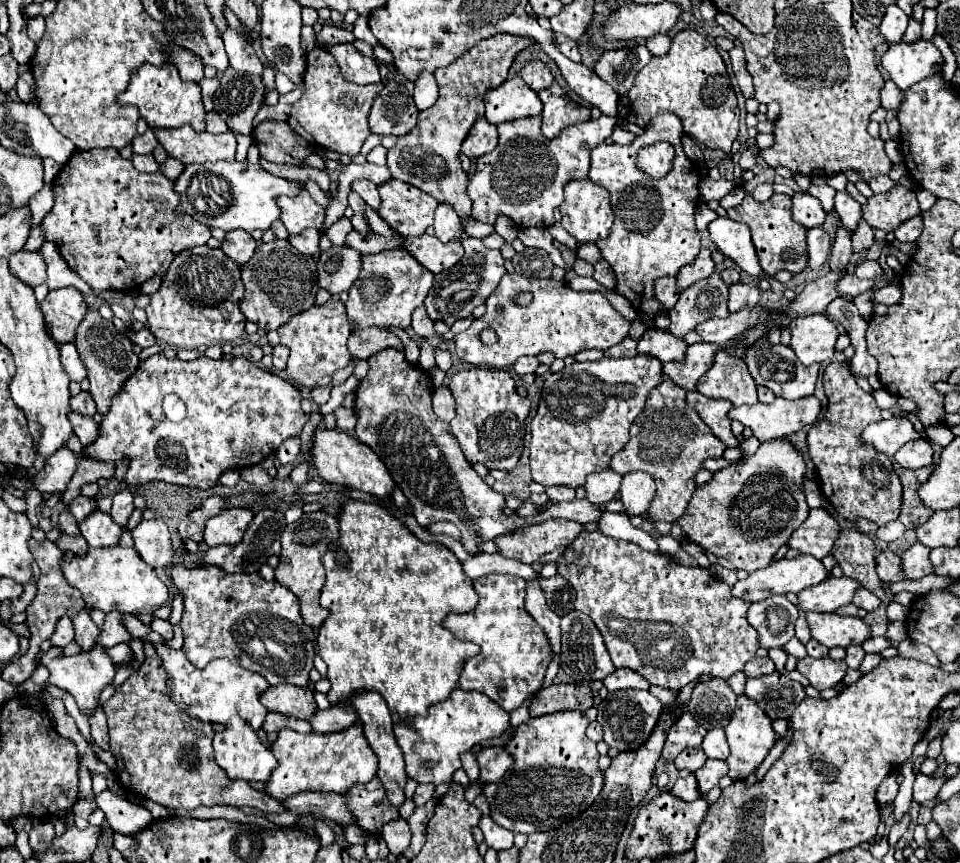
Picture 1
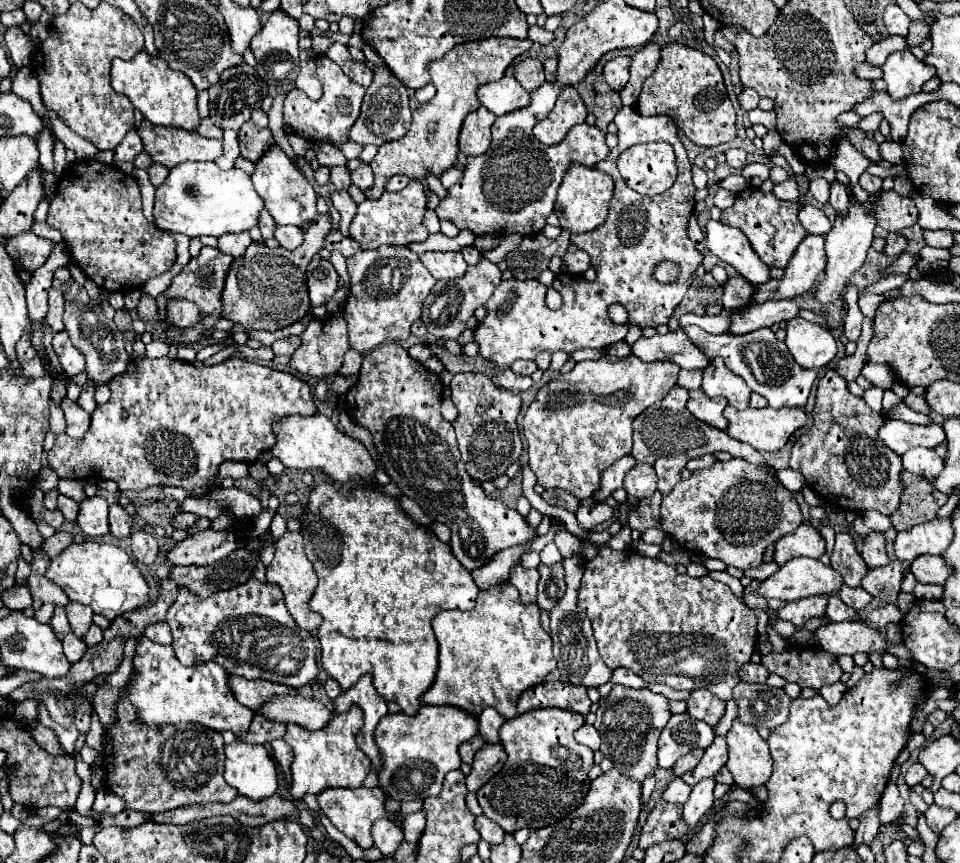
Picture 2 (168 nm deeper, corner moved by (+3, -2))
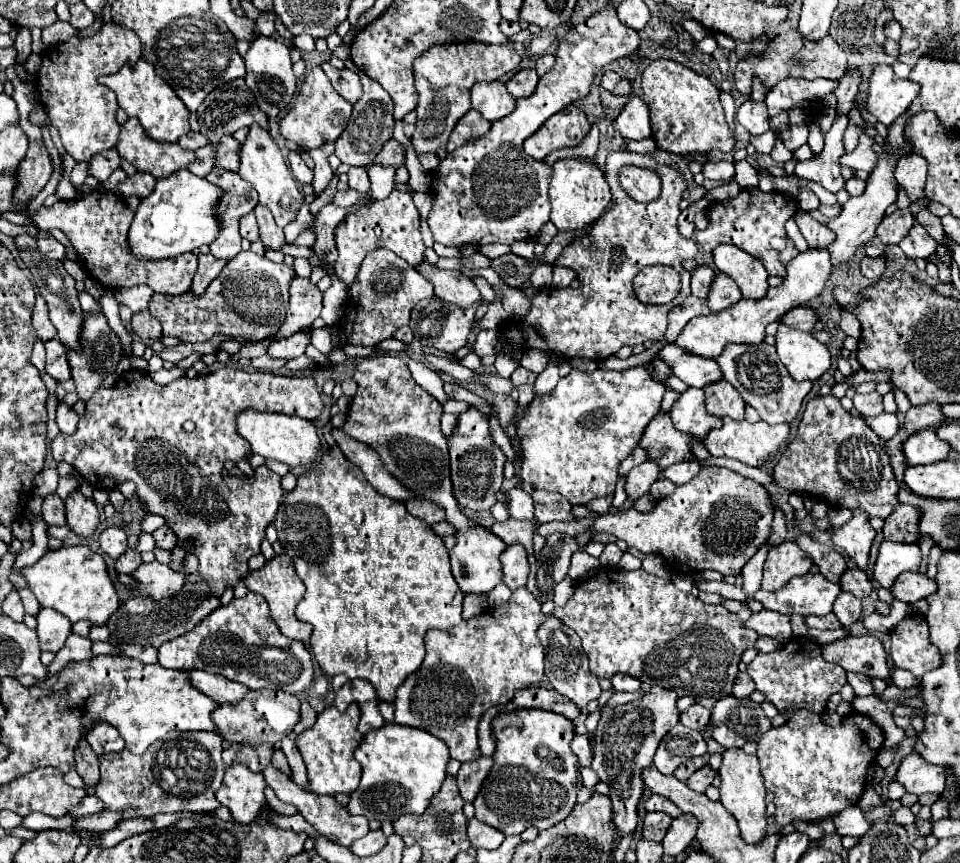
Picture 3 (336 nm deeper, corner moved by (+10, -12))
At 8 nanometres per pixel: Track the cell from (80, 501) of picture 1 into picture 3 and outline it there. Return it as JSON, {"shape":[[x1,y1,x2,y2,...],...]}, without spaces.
{"shape":[[57,493,45,497,41,513,43,513,43,519,47,525,65,525,65,507]]}

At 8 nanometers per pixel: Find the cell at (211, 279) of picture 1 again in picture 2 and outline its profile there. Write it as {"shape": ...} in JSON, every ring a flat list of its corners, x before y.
{"shape":[[202,247,200,255,194,257,194,259,182,269,182,273,180,273,178,277,174,277,170,289,164,291,164,293,156,299,158,309,160,309,160,315,162,315,162,319,164,319,164,323,166,323,168,327,170,327,170,323,166,321,166,301,168,301,170,297,194,301,196,305,200,305,200,309,202,309,204,313,208,313,208,315,200,321,200,325,196,325,196,327,182,329,182,331,180,331,180,329,174,329,174,331,170,329,170,337,172,337,178,345,192,345,192,343,204,339,204,337,202,337,202,331,214,327,214,323,220,319,220,311,222,311,222,301,220,301,220,297,222,297,224,279,226,279,226,273,228,273,228,269,230,269,230,263,232,263,232,255,224,255,224,253,220,253,218,249,214,249,214,247]]}

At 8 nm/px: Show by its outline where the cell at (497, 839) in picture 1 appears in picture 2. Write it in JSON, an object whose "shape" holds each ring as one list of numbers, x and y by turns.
{"shape":[[478,815,478,817,476,817,476,829,478,829,478,833,482,835,482,839,488,841,490,845,496,845,496,843,504,841,504,831,502,831,502,827,496,825,494,821,490,821,490,819,484,817,484,815]]}

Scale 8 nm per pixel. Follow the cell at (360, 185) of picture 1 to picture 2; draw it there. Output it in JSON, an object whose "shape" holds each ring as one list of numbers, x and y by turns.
{"shape":[[360,165,356,171,352,171,352,183,356,183,362,191,372,187,372,183,374,183,372,167,370,165]]}

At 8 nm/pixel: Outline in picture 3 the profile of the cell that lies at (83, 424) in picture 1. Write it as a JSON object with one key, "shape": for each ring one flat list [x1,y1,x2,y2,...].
{"shape":[[61,401,57,405,57,425,59,425,61,433,63,435,73,435,77,431,77,423,79,423,79,415]]}

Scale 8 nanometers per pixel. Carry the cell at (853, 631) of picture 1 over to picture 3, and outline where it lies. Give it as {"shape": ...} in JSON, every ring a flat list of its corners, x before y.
{"shape":[[861,635,861,637,845,637,831,643,821,645,821,653,825,661,837,663,845,671,857,671,867,677,881,677,887,681,887,685,893,685,887,661,885,661,885,649,881,641,873,635]]}

